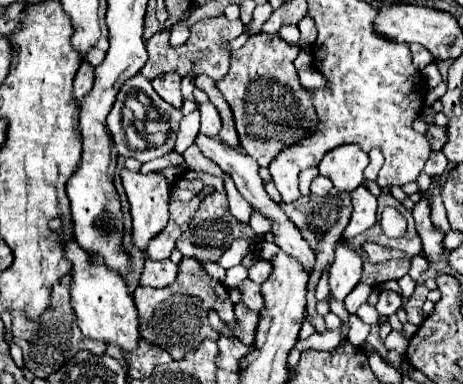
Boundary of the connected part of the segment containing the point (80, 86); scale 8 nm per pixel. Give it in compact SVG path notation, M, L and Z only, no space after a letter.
M86 64L80 66L80 70L78 70L78 74L76 74L76 80L74 80L74 96L76 96L78 102L92 90L92 84L94 84L92 74L94 74L94 72L90 72L90 68L88 68Z

